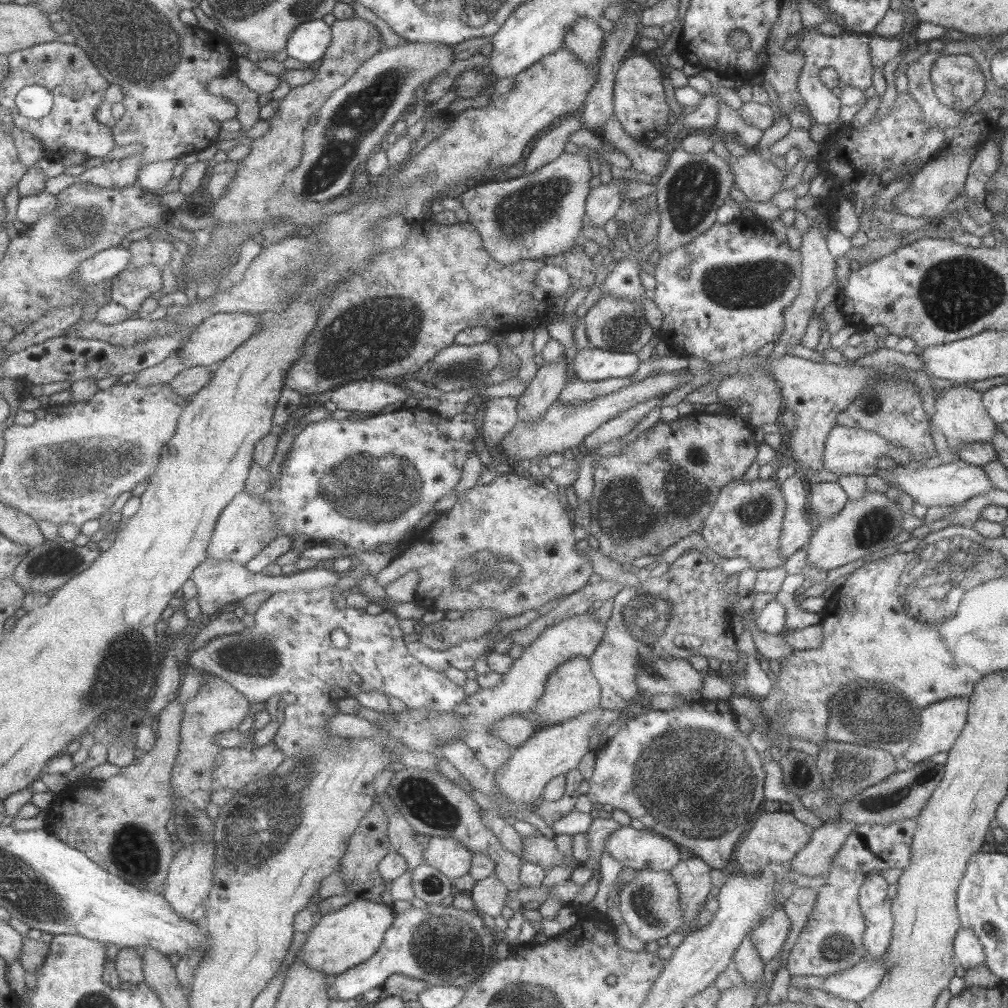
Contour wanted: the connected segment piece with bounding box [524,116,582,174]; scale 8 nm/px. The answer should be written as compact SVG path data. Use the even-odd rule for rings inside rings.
M567 116L560 119L555 125L549 127L539 137L525 158L524 174L531 174L533 170L555 160L565 148L567 136L582 128L582 120L579 116Z

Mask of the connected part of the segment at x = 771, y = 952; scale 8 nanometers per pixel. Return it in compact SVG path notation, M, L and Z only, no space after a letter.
M779 905L778 908L774 909L771 916L763 919L750 930L749 940L761 962L769 962L771 958L778 956L789 927L789 919Z

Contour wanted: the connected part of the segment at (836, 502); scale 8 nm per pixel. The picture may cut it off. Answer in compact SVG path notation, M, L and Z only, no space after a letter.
M836 482L808 485L808 510L816 522L837 516L847 499L845 491Z

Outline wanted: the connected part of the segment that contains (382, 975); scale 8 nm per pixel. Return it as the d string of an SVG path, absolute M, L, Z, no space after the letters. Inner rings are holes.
M441 903L426 904L425 908L410 907L395 913L391 926L384 932L380 948L363 963L348 968L347 971L332 976L330 996L337 996L337 1000L351 1000L359 998L367 990L381 986L385 979L392 974L402 974L409 978L424 980L428 986L449 985L466 987L483 974L493 961L493 938L491 931L483 925L482 916L472 911L465 911L453 907L443 906Z

